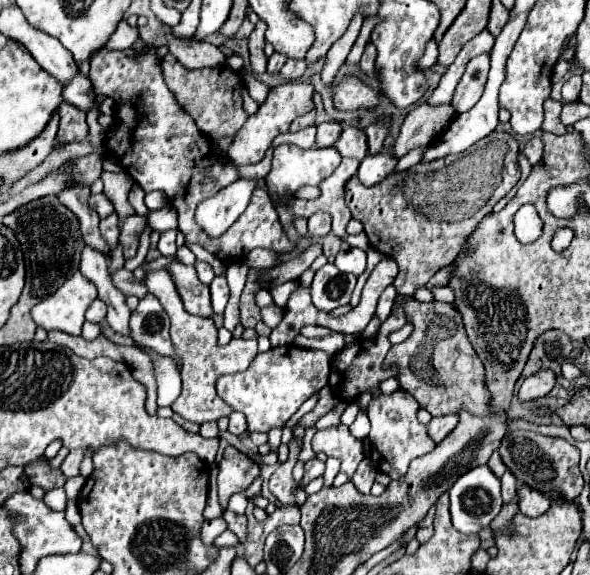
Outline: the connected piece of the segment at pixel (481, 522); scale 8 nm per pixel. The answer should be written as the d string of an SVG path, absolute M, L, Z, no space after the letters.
M481 465L455 481L455 485L449 489L449 499L453 527L461 533L479 533L493 521L493 517L501 509L501 483L487 465Z

